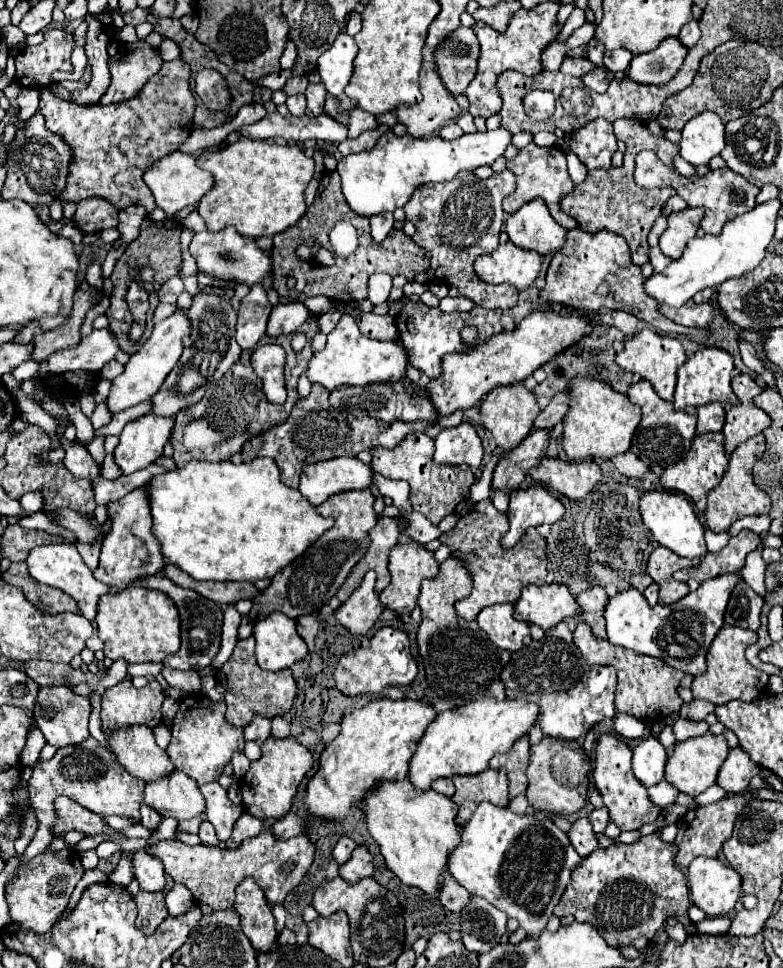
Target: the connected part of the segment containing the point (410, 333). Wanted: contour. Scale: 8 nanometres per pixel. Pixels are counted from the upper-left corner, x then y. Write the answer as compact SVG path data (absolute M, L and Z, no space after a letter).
M418 301L418 303L404 305L402 313L396 317L396 327L398 327L398 333L410 355L410 365L414 369L422 371L428 379L438 379L438 375L442 375L442 367L440 367L442 357L454 349L464 347L464 341L460 337L462 329L468 325L476 325L476 329L478 329L476 343L484 341L502 329L500 315L502 315L500 309L486 310L484 307L474 307L472 311L468 312L442 313L438 307L428 307Z

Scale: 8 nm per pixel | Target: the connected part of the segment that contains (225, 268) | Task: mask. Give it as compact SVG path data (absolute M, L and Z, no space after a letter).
M226 227L218 233L202 231L196 233L190 243L190 253L198 263L198 269L208 273L214 279L228 281L232 285L246 283L254 285L258 279L264 279L264 287L272 287L272 261L262 253L262 249L256 247L254 239L246 239L234 231L234 227Z

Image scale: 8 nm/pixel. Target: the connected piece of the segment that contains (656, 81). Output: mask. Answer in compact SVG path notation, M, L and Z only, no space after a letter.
M666 39L666 43L660 43L654 51L648 51L646 55L636 55L630 63L630 79L636 83L646 85L662 85L668 83L682 65L688 49L682 47L676 39Z

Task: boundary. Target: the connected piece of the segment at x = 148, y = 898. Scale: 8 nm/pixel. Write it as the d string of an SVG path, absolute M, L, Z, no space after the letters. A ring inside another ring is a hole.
M140 891L134 897L134 903L138 905L138 915L136 918L136 926L150 935L156 931L156 927L168 917L166 911L166 903L164 903L164 895L162 893L148 893L148 891ZM142 921L146 921L146 925L142 926Z

